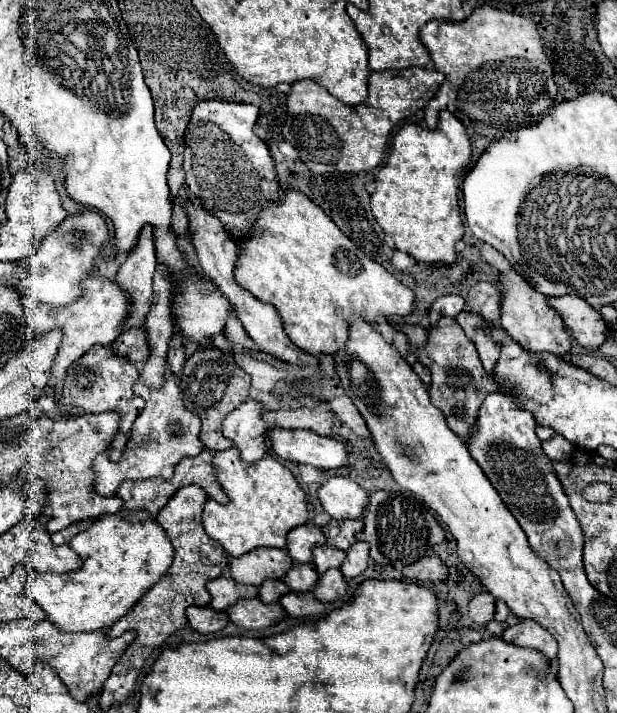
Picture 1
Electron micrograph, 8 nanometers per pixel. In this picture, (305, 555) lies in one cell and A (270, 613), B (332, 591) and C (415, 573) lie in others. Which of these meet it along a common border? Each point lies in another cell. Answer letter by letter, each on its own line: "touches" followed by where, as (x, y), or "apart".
A: apart
B: apart
C: apart

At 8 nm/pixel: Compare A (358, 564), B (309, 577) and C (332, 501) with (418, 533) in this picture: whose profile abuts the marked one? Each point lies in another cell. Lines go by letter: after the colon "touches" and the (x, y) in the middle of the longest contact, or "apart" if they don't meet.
A: touches (369, 548)
B: apart
C: touches (364, 506)

